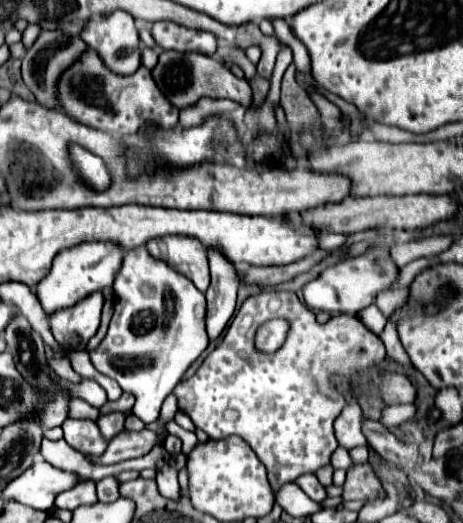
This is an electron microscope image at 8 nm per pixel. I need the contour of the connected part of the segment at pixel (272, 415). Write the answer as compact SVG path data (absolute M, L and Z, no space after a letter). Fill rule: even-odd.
M268 290L268 292L260 292L260 294L256 294L256 296L250 296L250 298L242 304L242 308L238 310L238 314L232 318L232 322L230 322L230 326L228 326L226 336L222 338L222 342L206 356L206 360L204 360L202 366L198 368L196 376L192 376L192 378L188 378L188 380L182 380L182 382L178 384L178 388L174 388L174 394L178 396L178 408L184 410L186 414L190 414L194 426L196 426L198 430L204 430L212 440L222 440L222 438L228 438L228 436L240 436L240 438L256 452L258 460L266 466L266 470L268 470L268 482L270 482L272 490L278 492L284 484L294 482L298 476L302 476L302 474L314 474L316 470L320 470L320 468L324 468L324 466L330 464L330 458L332 458L334 450L338 448L338 442L336 442L332 424L334 424L334 420L338 418L338 414L342 412L342 408L344 408L350 400L356 400L356 386L360 386L360 384L356 384L354 378L356 378L356 376L372 378L372 374L374 374L376 370L384 368L384 360L386 360L384 344L380 342L380 338L378 338L374 332L370 332L370 330L360 322L358 316L340 314L338 316L332 316L330 320L326 320L324 324L320 324L320 322L316 322L315 314L298 300L296 294ZM262 318L288 318L290 324L292 324L284 346L282 346L278 352L274 352L274 354L258 354L258 352L254 350L254 330L262 324ZM334 376L344 376L344 378L346 378L346 382L348 382L348 392L340 392L340 390L334 386L334 382L332 382Z

